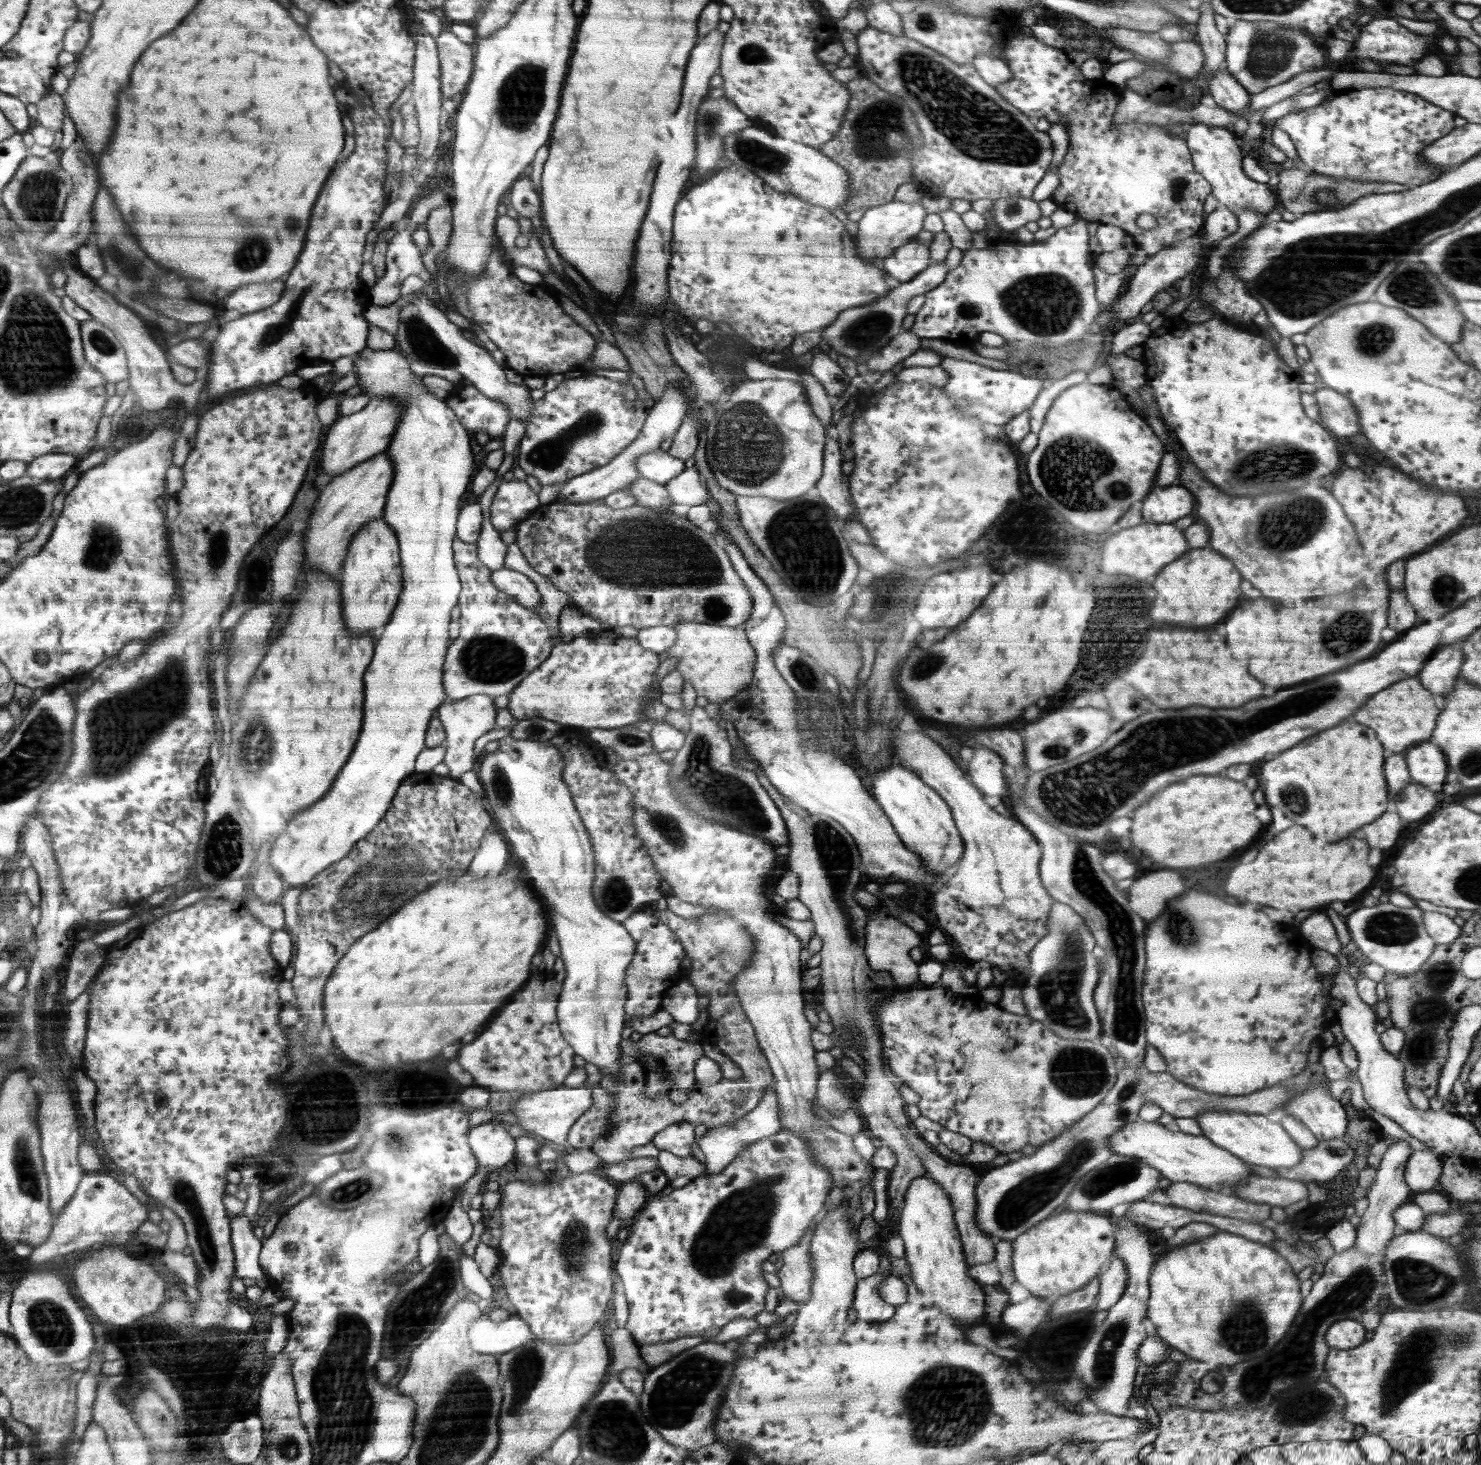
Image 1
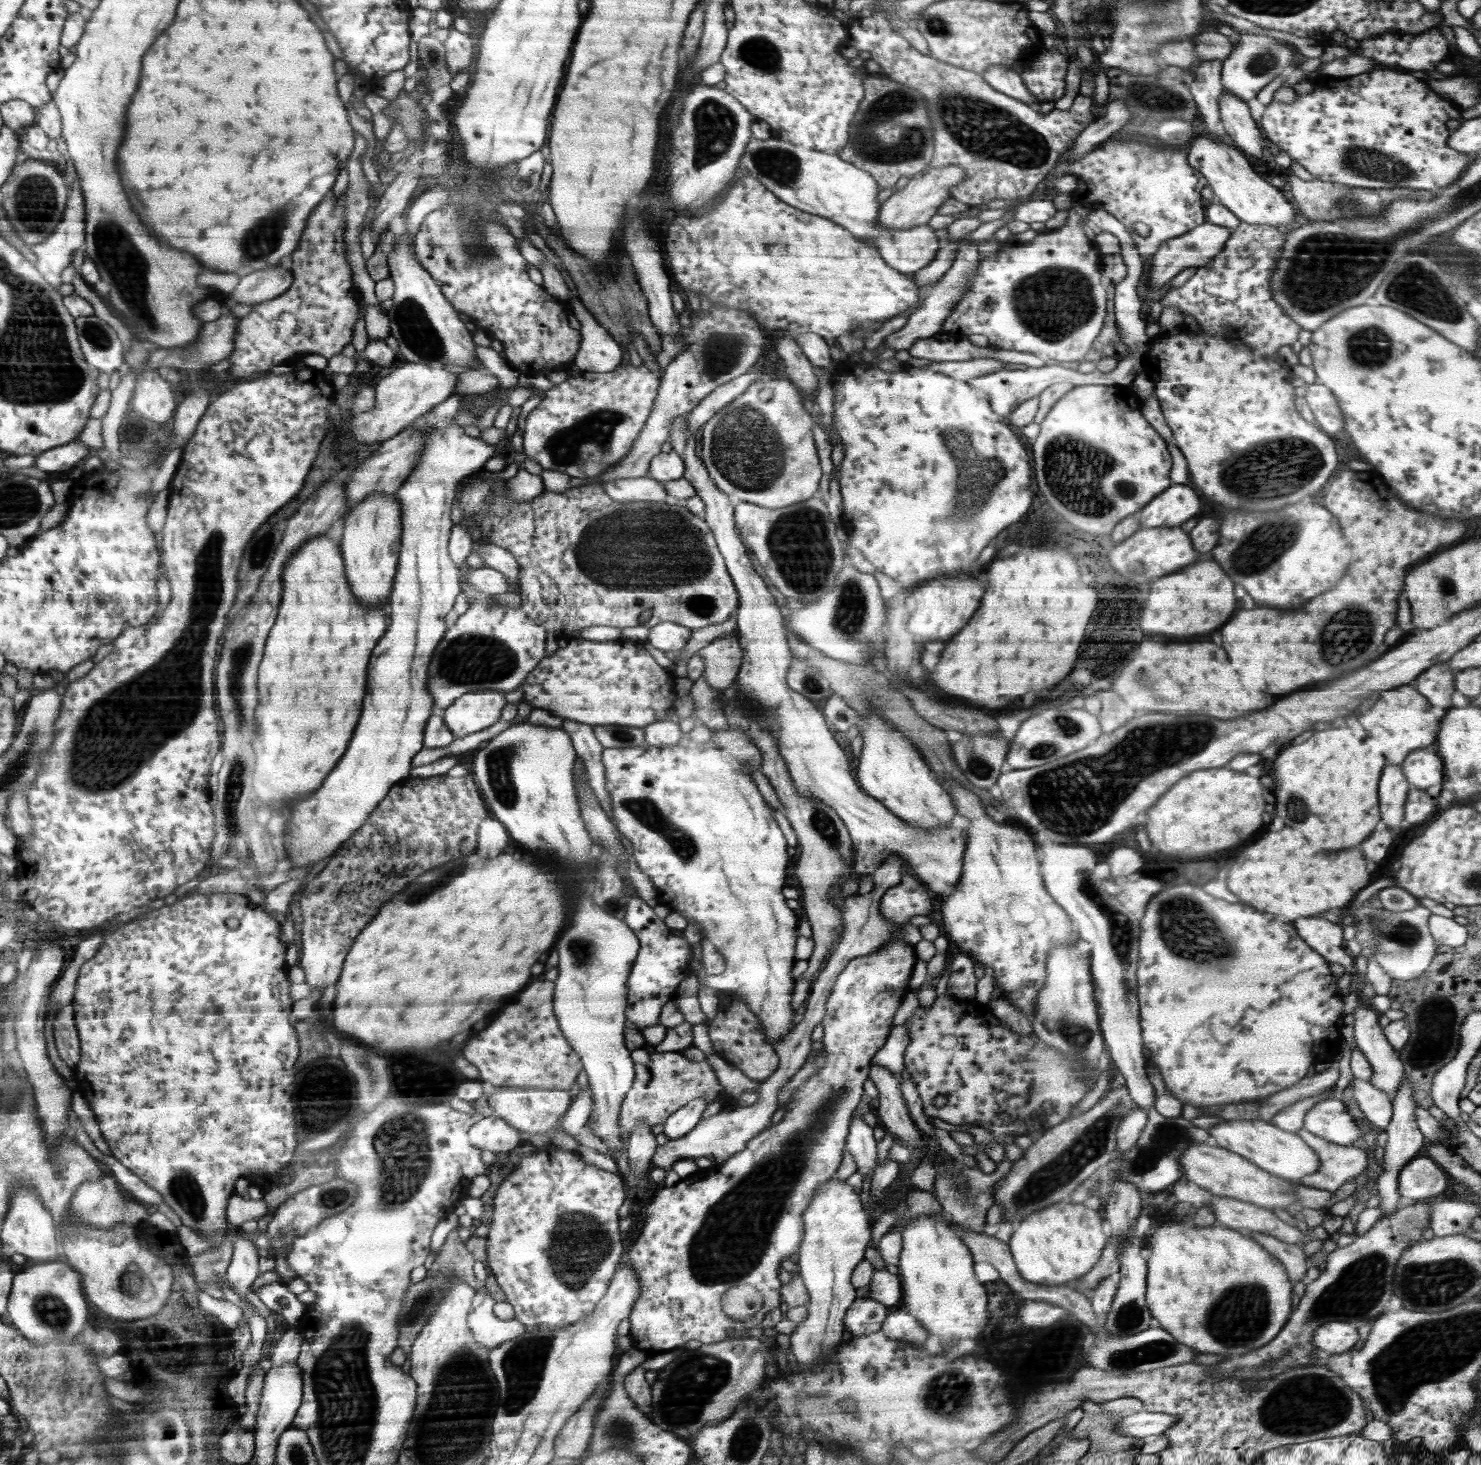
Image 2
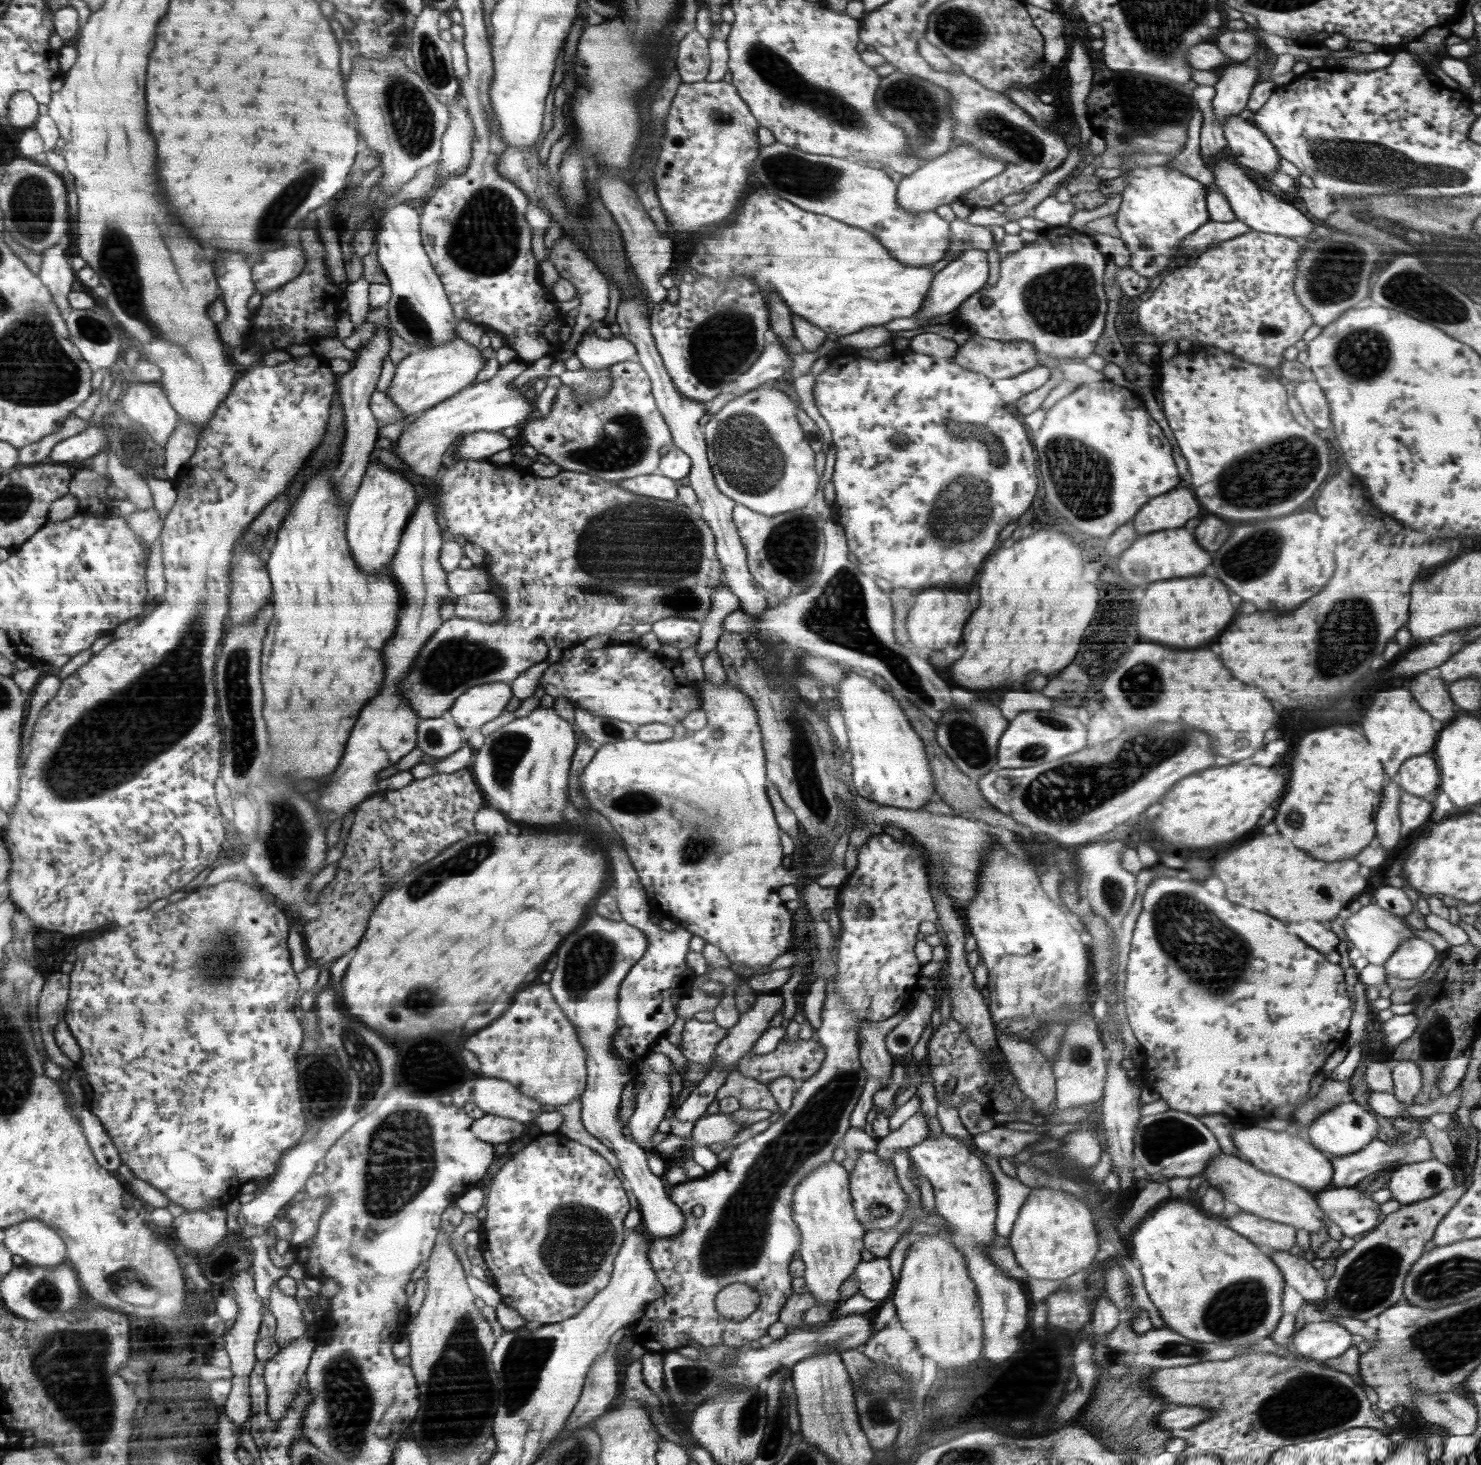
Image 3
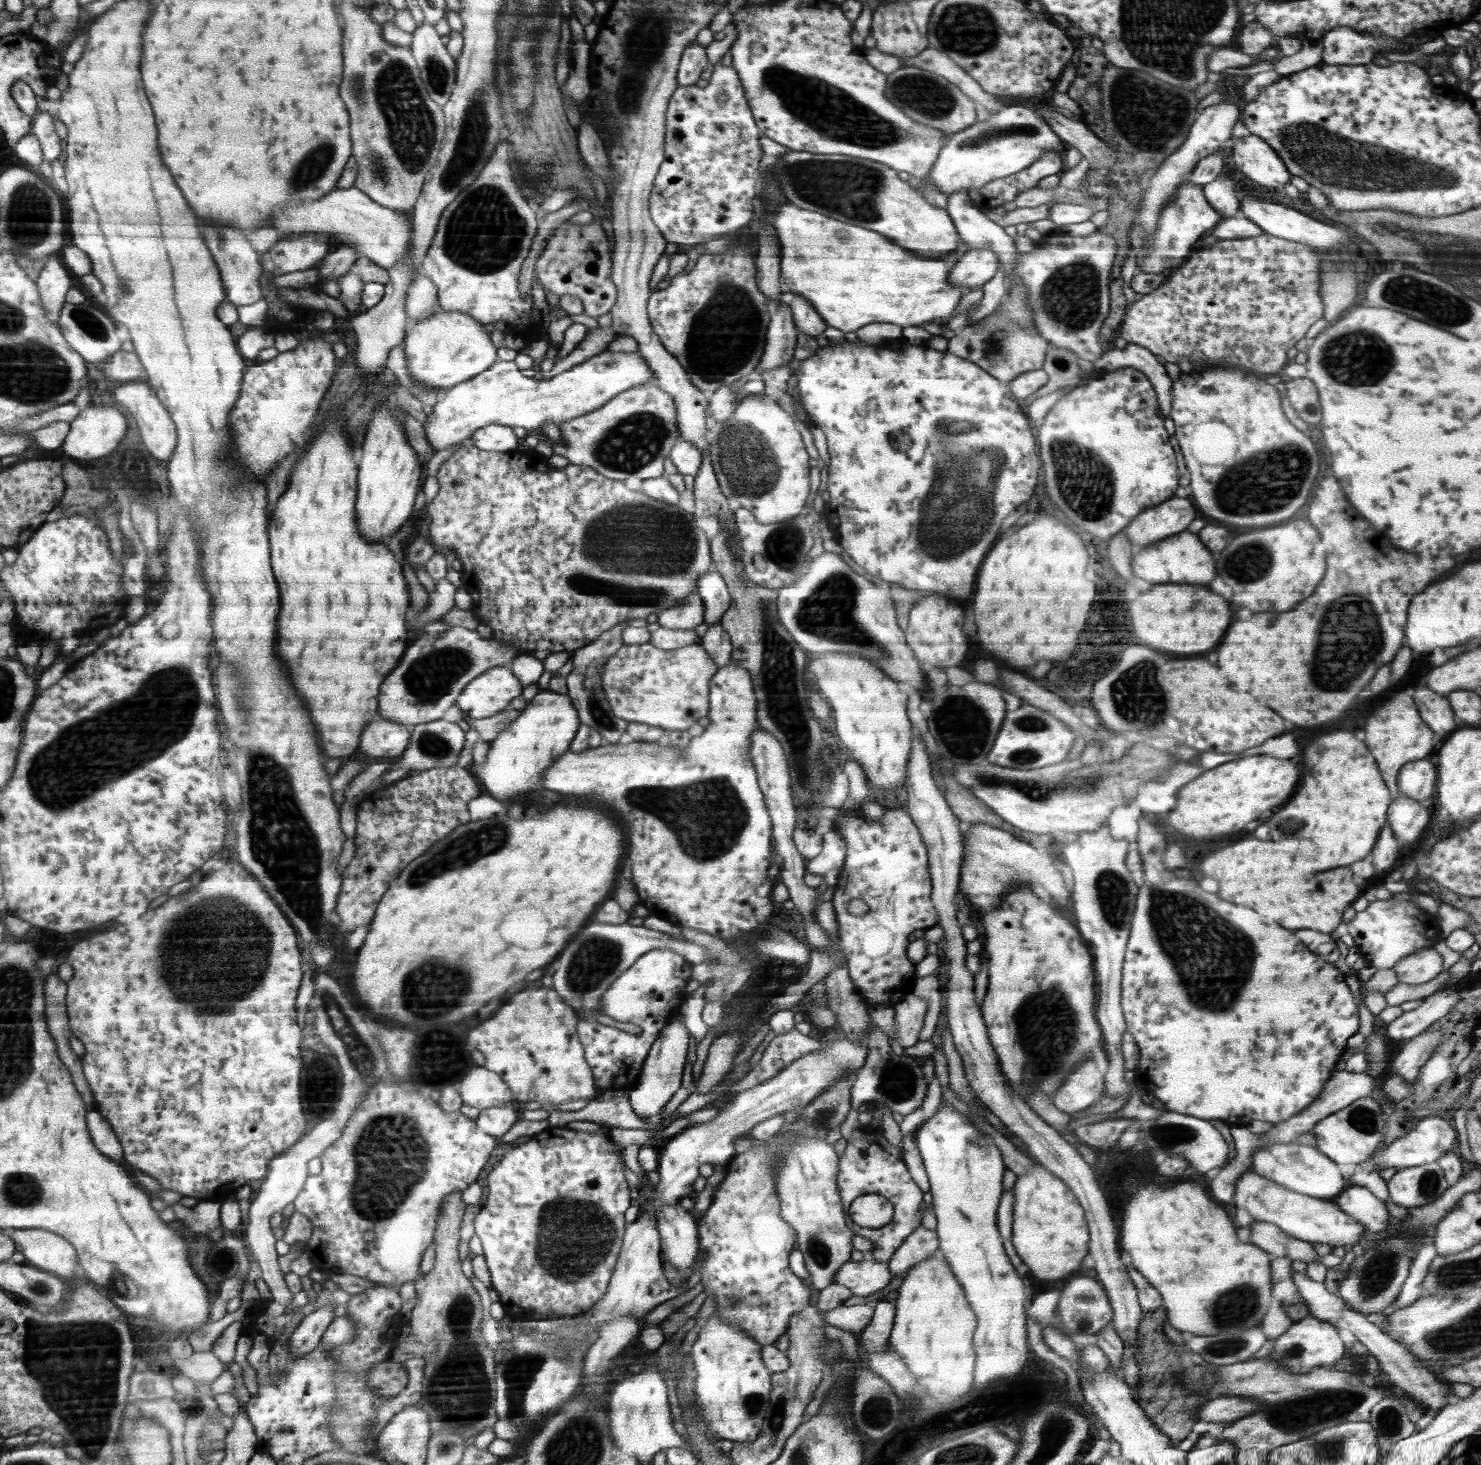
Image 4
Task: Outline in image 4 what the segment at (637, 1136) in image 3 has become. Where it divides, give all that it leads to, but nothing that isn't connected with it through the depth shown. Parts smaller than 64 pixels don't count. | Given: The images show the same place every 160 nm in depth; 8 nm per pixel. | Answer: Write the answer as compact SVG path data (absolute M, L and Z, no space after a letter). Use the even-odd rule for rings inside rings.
M677 1017L665 1026L659 1038L655 1040L651 1052L643 1064L642 1078L640 1078L637 1088L629 1094L632 1110L640 1117L654 1116L664 1110L664 1106L670 1102L673 1094L681 1087L682 1074L686 1064L688 1054L689 1031L678 1023Z

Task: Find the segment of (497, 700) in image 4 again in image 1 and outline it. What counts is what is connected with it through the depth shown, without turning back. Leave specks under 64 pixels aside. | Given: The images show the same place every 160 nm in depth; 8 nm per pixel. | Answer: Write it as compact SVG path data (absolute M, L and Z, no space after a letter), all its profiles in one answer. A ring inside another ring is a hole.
M473 695L468 699L461 699L451 703L443 704L439 708L438 718L445 730L446 740L444 746L445 757L444 764L448 767L452 779L460 778L464 772L472 769L474 766L474 742L486 734L488 730L494 729L494 718L496 718L496 707L494 698L485 695Z

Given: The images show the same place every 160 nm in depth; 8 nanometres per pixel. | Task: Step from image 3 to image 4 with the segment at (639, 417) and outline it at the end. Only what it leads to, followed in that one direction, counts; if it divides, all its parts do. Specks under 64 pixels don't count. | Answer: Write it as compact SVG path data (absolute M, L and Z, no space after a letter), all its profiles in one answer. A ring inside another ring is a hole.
M653 380L620 392L598 411L587 412L586 415L563 422L560 429L562 442L559 445L552 441L553 454L564 456L570 464L594 468L600 475L611 480L620 480L628 489L634 491L641 491L644 480L665 475L663 460L670 456L672 447L680 439L678 412L674 400Z

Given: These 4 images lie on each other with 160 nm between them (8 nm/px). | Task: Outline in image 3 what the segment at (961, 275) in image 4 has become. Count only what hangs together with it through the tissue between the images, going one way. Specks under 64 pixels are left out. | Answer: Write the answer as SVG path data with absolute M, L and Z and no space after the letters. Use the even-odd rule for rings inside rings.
M966 249L960 257L953 259L945 268L936 273L935 278L936 280L928 292L928 300L924 300L924 308L920 308L920 316L916 316L918 320L924 322L925 326L930 325L932 318L957 310L970 295L980 291L986 285L988 254L980 249Z

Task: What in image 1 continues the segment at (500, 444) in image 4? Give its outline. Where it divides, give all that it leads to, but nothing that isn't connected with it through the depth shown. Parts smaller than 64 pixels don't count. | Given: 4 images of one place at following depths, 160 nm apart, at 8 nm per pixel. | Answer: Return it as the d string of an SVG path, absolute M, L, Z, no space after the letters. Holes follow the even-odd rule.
M395 348L377 351L368 349L366 353L357 354L353 358L353 369L357 374L356 386L360 386L361 393L371 394L372 397L395 398L405 406L399 420L399 426L395 430L394 438L391 440L391 446L387 449L389 459L392 465L395 466L395 478L391 484L390 494L387 496L386 510L383 512L383 519L387 521L387 524L391 525L391 528L395 529L396 536L399 539L403 589L398 604L395 606L395 612L393 612L391 620L387 623L388 628L384 628L384 634L376 644L376 660L372 660L372 668L368 668L368 720L364 720L364 736L360 736L360 748L356 748L356 756L352 756L352 760L348 760L348 768L344 768L344 772L339 772L339 776L337 776L331 790L323 798L317 800L314 806L304 809L294 819L290 820L287 829L272 843L268 864L278 872L286 886L305 886L309 880L314 879L316 875L320 875L325 868L344 859L350 853L350 850L353 850L354 844L358 840L366 838L371 830L383 820L400 783L415 770L416 759L425 750L426 732L430 719L433 718L432 714L434 714L434 710L438 710L443 705L447 697L443 685L443 666L450 643L449 624L452 621L450 614L459 605L459 595L462 594L462 581L459 577L458 566L454 566L454 538L457 537L456 518L459 518L458 512L461 512L461 510L458 510L458 504L460 504L460 498L466 492L468 482L470 482L470 478L473 478L472 474L474 474L474 468L472 468L474 466L474 462L472 462L474 454L472 454L472 448L470 448L470 436L466 436L466 429L458 422L454 411L442 399L437 398L434 393L430 393L423 387L423 382L420 382L416 378L416 374L410 370L407 357L398 354L398 350Z

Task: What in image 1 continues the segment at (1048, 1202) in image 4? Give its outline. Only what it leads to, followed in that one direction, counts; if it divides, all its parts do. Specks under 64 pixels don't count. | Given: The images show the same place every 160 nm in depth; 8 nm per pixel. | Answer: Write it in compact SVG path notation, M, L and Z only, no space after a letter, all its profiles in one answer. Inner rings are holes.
M1062 1211L1058 1216L1050 1216L1028 1231L1020 1234L1013 1241L1012 1266L1015 1280L1028 1289L1031 1295L1042 1299L1056 1298L1080 1291L1100 1274L1102 1264L1110 1258L1114 1250L1114 1226L1104 1214L1094 1212Z

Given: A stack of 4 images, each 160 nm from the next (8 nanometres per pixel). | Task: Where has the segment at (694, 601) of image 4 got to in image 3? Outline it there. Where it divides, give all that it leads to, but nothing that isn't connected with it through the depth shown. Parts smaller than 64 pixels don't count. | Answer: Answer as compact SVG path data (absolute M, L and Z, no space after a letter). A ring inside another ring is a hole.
M668 617L652 623L651 631L660 642L683 651L697 644L702 627L697 620Z

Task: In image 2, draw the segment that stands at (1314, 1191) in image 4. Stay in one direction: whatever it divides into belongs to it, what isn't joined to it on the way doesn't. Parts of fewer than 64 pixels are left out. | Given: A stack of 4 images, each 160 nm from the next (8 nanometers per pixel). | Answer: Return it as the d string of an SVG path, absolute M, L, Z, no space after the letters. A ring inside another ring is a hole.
M1222 1119L1207 1131L1218 1147L1239 1154L1272 1175L1298 1183L1302 1177L1312 1176L1316 1170L1320 1170L1318 1154L1308 1147L1300 1135L1286 1132L1269 1121Z

